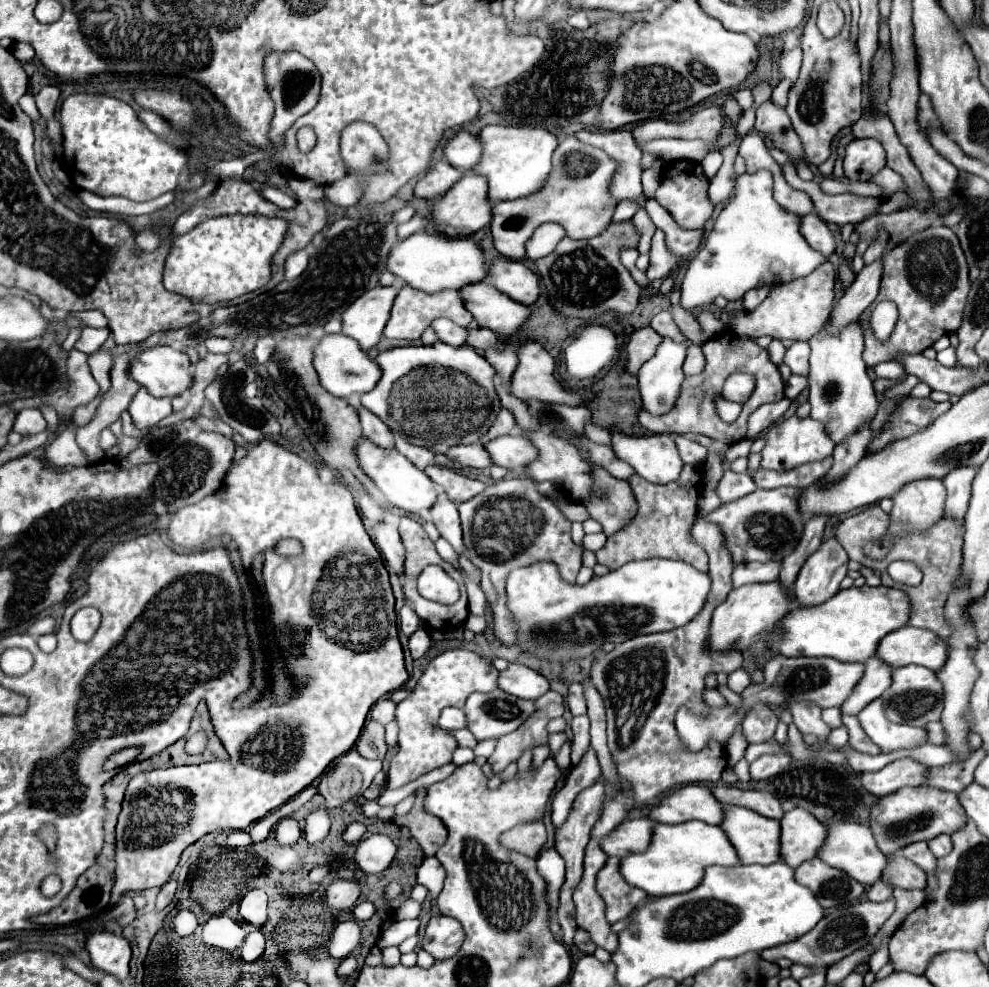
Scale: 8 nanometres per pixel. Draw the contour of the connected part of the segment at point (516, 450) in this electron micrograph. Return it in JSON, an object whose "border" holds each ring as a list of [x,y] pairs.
{"border":[[[503,435],[485,445],[493,465],[507,469],[525,467],[537,457],[537,449],[523,435]]]}

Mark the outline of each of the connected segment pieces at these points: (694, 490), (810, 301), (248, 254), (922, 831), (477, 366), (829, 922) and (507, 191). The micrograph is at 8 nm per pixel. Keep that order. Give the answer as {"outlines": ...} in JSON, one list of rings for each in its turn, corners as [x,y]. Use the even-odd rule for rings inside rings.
{"outlines":[[[[685,465],[681,471],[681,477],[667,485],[655,485],[645,481],[639,475],[633,475],[629,479],[629,485],[637,497],[639,513],[631,525],[625,525],[621,531],[613,533],[605,547],[601,547],[597,555],[597,563],[605,565],[609,571],[619,569],[621,565],[637,559],[651,559],[651,557],[663,557],[663,559],[679,559],[687,561],[699,571],[707,571],[707,557],[705,549],[701,549],[693,537],[691,529],[697,515],[697,499],[701,493],[703,473],[701,469],[695,469],[691,465]]],[[[829,261],[817,267],[813,273],[805,275],[805,277],[797,277],[785,285],[773,285],[773,289],[769,291],[767,299],[755,309],[755,313],[745,313],[741,311],[733,311],[729,313],[731,317],[731,331],[735,335],[745,335],[749,339],[757,339],[763,335],[769,335],[773,339],[781,339],[781,341],[807,341],[811,339],[821,325],[825,323],[825,319],[829,317],[831,309],[833,309],[833,299],[835,299],[836,270]],[[789,335],[809,335],[809,337],[789,337]]],[[[231,215],[209,217],[193,231],[173,241],[171,253],[165,261],[165,289],[179,293],[193,303],[223,303],[247,295],[269,281],[271,255],[279,249],[287,231],[284,219],[259,215]]],[[[903,787],[891,795],[885,795],[879,799],[879,803],[873,807],[873,813],[869,813],[869,827],[877,841],[877,847],[883,849],[883,853],[897,853],[909,843],[917,841],[929,841],[941,833],[955,833],[965,825],[967,815],[961,809],[957,795],[945,793],[939,789],[929,787]]],[[[437,341],[433,347],[427,345],[405,345],[405,347],[393,347],[377,357],[377,365],[381,369],[381,379],[375,389],[369,393],[363,393],[359,397],[359,405],[369,409],[373,415],[381,417],[385,425],[395,435],[405,437],[419,437],[425,441],[439,441],[445,437],[463,437],[467,433],[487,433],[491,423],[495,421],[499,413],[499,397],[493,387],[493,367],[481,357],[473,347],[451,347],[441,341]]],[[[893,897],[883,901],[883,903],[863,901],[863,903],[855,903],[855,905],[849,905],[849,907],[829,911],[809,933],[805,933],[803,937],[799,937],[791,943],[761,951],[761,957],[765,961],[775,961],[779,957],[787,957],[789,961],[805,965],[805,967],[829,969],[831,965],[835,965],[843,957],[865,947],[875,937],[875,933],[883,927],[883,923],[893,915],[893,911],[895,911],[895,899]]],[[[485,125],[477,135],[483,153],[481,161],[471,169],[471,173],[481,175],[489,183],[487,197],[491,203],[519,199],[535,193],[545,183],[551,171],[551,155],[559,143],[555,135],[541,127],[511,127],[511,125]]]]}

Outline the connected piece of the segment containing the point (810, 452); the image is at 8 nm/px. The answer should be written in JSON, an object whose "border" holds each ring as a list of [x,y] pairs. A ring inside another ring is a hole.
{"border":[[[791,415],[787,419],[777,421],[775,425],[771,425],[765,433],[765,449],[761,451],[763,459],[761,459],[761,467],[765,469],[793,469],[801,463],[809,463],[809,461],[819,461],[825,459],[833,453],[835,445],[833,441],[829,441],[829,437],[825,437],[825,429],[819,421],[811,419],[811,417],[797,417]]]}

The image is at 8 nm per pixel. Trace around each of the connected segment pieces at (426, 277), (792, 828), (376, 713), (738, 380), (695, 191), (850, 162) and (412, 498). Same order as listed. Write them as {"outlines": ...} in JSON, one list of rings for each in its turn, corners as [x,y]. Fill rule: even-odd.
{"outlines":[[[[415,233],[391,249],[387,271],[425,293],[461,289],[467,283],[485,279],[485,255],[471,239],[449,239],[441,237],[439,233]]],[[[793,809],[781,819],[779,855],[789,867],[797,867],[807,859],[813,859],[823,845],[825,827],[805,809]]],[[[379,699],[375,703],[375,707],[369,711],[369,717],[381,725],[387,725],[389,721],[393,721],[393,711],[395,711],[395,703],[389,699]]],[[[733,373],[723,385],[723,399],[745,403],[755,389],[755,379],[747,373]]],[[[675,161],[669,165],[669,169],[665,169],[663,181],[655,193],[655,199],[675,217],[675,221],[685,227],[685,229],[699,229],[705,225],[705,221],[711,217],[713,213],[713,203],[707,195],[707,187],[709,181],[703,175],[703,167],[701,163],[693,163],[693,161]]],[[[855,139],[845,149],[843,169],[851,181],[869,181],[879,169],[885,167],[885,149],[873,139]]],[[[363,441],[361,447],[357,447],[357,457],[361,463],[361,469],[373,479],[373,483],[387,495],[387,499],[395,505],[405,509],[411,515],[421,515],[421,511],[429,511],[433,507],[433,501],[437,501],[437,489],[433,481],[427,477],[425,471],[417,469],[407,457],[403,457],[397,451],[383,451],[377,445]],[[385,469],[385,471],[381,471]]]]}

